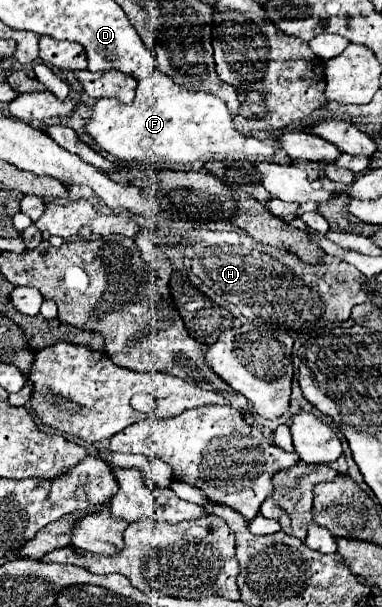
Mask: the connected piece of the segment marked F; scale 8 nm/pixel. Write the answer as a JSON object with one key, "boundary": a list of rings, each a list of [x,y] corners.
{"boundary":[[[155,68],[145,80],[139,80],[137,96],[133,104],[121,104],[113,98],[101,98],[93,106],[91,118],[85,122],[85,132],[97,142],[101,150],[115,156],[121,162],[127,164],[155,164],[155,162],[171,162],[189,166],[197,160],[211,160],[217,156],[217,160],[223,160],[227,156],[239,156],[239,158],[267,158],[275,154],[275,148],[261,142],[253,136],[243,136],[233,128],[233,118],[223,104],[213,94],[201,92],[201,90],[187,90],[173,80],[169,80],[167,74],[163,74],[159,68]]]}

